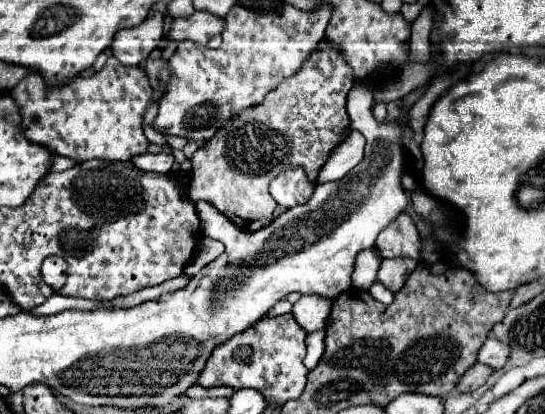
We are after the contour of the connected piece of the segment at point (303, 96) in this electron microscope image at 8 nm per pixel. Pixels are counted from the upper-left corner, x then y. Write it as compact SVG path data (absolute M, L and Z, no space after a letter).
M330 44L316 48L298 72L282 80L274 90L270 90L270 94L266 94L264 102L242 110L240 114L222 122L214 138L210 138L192 154L192 182L188 188L188 198L192 202L210 202L226 218L234 220L240 230L260 230L268 226L274 220L272 212L276 208L274 198L268 196L270 180L286 170L286 166L302 166L310 182L316 182L318 172L326 164L332 148L336 148L350 134L346 96L352 86L354 74L350 66L346 66L346 58L340 54L340 50Z

